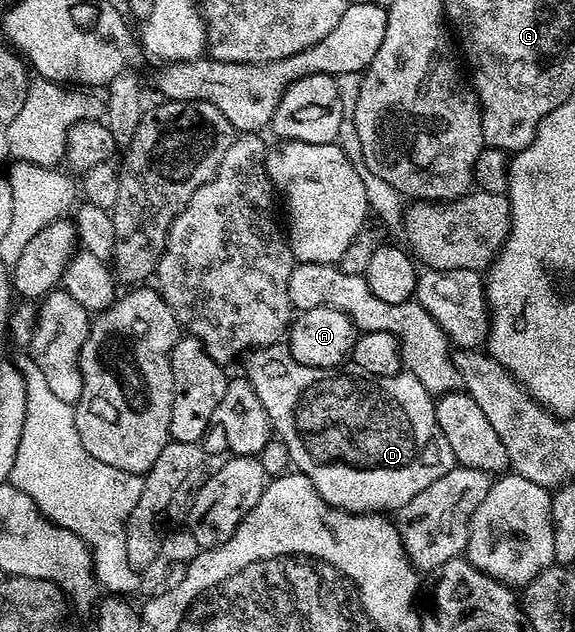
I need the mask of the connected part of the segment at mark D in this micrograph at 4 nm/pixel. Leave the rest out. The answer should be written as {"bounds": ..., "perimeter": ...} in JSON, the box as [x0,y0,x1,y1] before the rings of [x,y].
{"bounds":[244,344,455,514],"perimeter":[[[285,344],[261,346],[259,349],[252,351],[244,359],[244,362],[244,377],[248,378],[255,396],[259,396],[259,400],[269,417],[269,425],[275,431],[276,437],[286,446],[290,463],[303,476],[307,476],[307,480],[311,480],[311,484],[315,484],[315,492],[319,492],[319,496],[328,506],[334,506],[352,514],[396,512],[400,510],[403,504],[407,504],[407,500],[415,500],[415,496],[419,496],[419,492],[423,492],[423,488],[435,484],[435,480],[439,480],[439,476],[447,476],[447,472],[453,470],[455,463],[451,452],[451,444],[447,444],[447,436],[443,436],[443,428],[439,428],[439,420],[435,420],[434,395],[429,394],[427,388],[423,388],[423,384],[419,384],[419,380],[415,380],[413,374],[402,372],[395,376],[378,378],[376,374],[362,374],[360,372],[344,374],[344,369],[341,368],[332,370],[315,368],[307,364],[299,364],[295,360],[295,356],[291,356],[288,345]]]}

